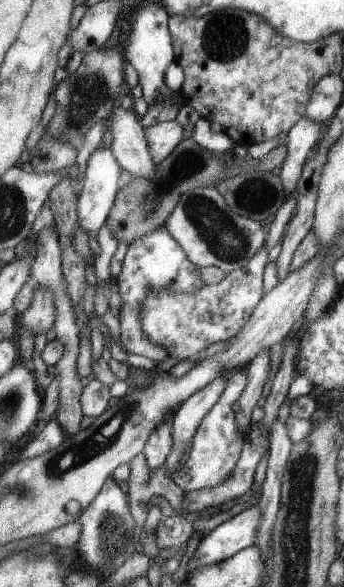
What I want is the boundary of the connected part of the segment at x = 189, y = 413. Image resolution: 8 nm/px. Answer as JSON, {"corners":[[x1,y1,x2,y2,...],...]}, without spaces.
{"corners":[[224,374,224,376,213,378,208,385,202,386,196,393,192,393,174,410,171,451,163,460,168,476,175,472,174,468,181,457,182,450,191,441,202,417,217,403,218,397,226,386,228,376,228,374]]}

